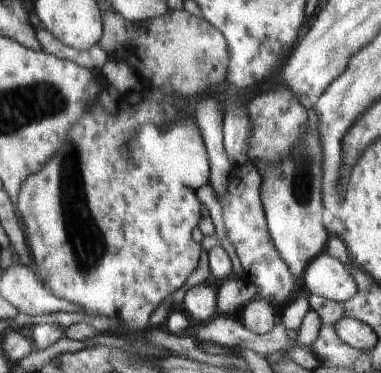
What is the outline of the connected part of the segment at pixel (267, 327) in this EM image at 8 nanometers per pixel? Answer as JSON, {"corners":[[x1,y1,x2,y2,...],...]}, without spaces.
{"corners":[[257,296,241,309,239,319,251,332,262,335,274,329,274,316,272,304]]}

